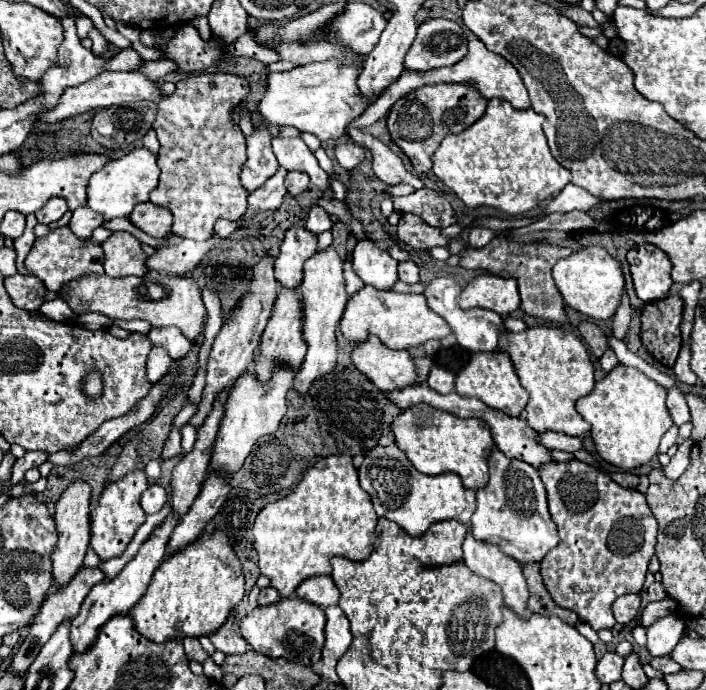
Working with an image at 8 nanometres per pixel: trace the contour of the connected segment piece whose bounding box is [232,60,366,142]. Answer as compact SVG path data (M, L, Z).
M338 60L312 62L288 72L270 72L266 80L266 94L252 110L246 102L240 102L232 108L232 124L240 126L244 116L258 118L266 126L294 126L300 132L310 132L318 140L336 140L344 134L344 128L350 120L360 116L366 110L366 104L356 98L356 76L360 68L356 68L350 60L342 68Z

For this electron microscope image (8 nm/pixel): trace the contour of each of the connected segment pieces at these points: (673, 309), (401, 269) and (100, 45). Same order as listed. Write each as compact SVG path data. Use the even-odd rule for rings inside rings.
M678 294L654 300L642 306L642 344L660 364L674 364L680 352L680 322L682 322L684 300Z
M408 260L408 262L400 262L398 264L398 278L406 284L416 284L420 278L418 278L418 266Z
M92 28L88 32L88 38L92 40L92 52L94 52L94 56L104 56L106 52L110 52L110 42L100 34L100 30Z

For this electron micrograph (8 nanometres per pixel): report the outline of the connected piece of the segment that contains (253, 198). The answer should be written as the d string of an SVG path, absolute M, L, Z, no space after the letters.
M278 168L278 172L272 178L268 178L256 192L252 192L248 196L248 208L246 208L244 216L240 216L236 220L238 226L246 226L246 222L252 220L258 212L276 210L282 204L282 198L286 194L284 176L286 176L286 170L284 168Z

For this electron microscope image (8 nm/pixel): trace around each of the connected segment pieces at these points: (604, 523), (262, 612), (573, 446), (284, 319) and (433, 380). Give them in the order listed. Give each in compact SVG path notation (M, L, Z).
M580 460L552 462L548 464L548 468L540 468L540 474L548 492L550 514L558 526L558 538L560 538L558 546L552 548L542 560L544 586L558 606L574 610L578 618L588 622L594 630L612 628L616 624L612 616L614 600L624 594L642 590L648 562L654 556L658 524L646 504L646 496L638 490L628 490L612 480L606 484L604 470L588 466Z
M282 598L270 606L258 606L240 620L240 636L252 646L252 650L270 658L286 658L306 666L314 666L324 648L324 610L308 600Z
M544 432L544 434L540 436L540 440L544 440L544 444L548 444L548 448L552 448L552 450L564 450L564 452L584 450L582 440L580 440L580 438L572 438L572 436L568 436L568 434Z
M282 286L282 290L276 296L276 302L274 302L272 316L270 316L266 328L264 328L264 334L262 334L260 356L256 356L256 360L254 360L256 362L256 374L258 374L260 380L268 380L268 376L272 374L272 362L284 362L294 370L300 368L300 364L304 362L304 356L306 356L302 326L304 326L302 294L298 292L298 288Z
M434 366L434 368L430 370L430 374L428 374L426 384L428 384L432 390L440 392L440 394L448 394L448 392L454 390L454 374L448 372L448 370L444 370L444 368Z

